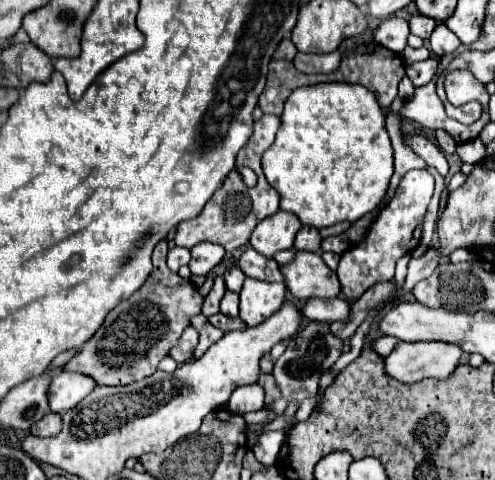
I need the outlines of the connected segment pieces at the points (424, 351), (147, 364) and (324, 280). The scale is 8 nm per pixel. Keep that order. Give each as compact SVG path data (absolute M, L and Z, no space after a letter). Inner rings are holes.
M400 342L386 360L386 372L400 382L418 382L424 378L446 380L456 370L462 354L464 354L462 348L450 342L414 342L414 344Z
M166 240L158 242L152 254L154 270L146 278L140 290L136 290L128 300L120 302L104 320L100 330L80 348L80 352L64 366L66 370L82 372L92 376L102 386L120 386L138 382L158 370L158 364L168 356L170 348L182 336L182 330L190 324L190 318L200 314L203 296L188 280L178 278L166 266ZM98 344L112 344L112 350L100 350Z
M298 252L290 264L282 266L282 274L286 274L286 288L298 300L336 298L342 290L336 272L316 252Z

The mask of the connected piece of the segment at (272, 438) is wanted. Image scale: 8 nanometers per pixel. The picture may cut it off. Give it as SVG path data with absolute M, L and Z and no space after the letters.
M264 432L260 438L258 438L258 442L256 442L256 446L252 448L254 450L254 456L256 456L256 460L260 462L260 464L274 464L276 462L276 458L278 458L278 454L280 454L280 448L282 448L282 444L284 444L284 438L286 438L286 432Z

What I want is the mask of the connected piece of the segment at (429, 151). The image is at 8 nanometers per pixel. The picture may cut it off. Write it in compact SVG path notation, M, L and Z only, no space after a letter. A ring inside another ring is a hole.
M404 134L404 144L410 146L422 160L426 160L428 166L436 166L436 170L440 174L448 174L448 162L446 156L442 154L442 150L432 144L426 136L420 134Z

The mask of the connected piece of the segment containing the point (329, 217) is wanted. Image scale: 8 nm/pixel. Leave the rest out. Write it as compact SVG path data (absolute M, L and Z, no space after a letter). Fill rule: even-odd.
M340 82L302 86L286 100L280 120L282 126L274 144L264 152L262 166L270 186L280 194L282 210L296 214L302 224L324 228L344 220L356 222L378 208L394 174L394 158L386 130L386 114L370 90L358 84Z

